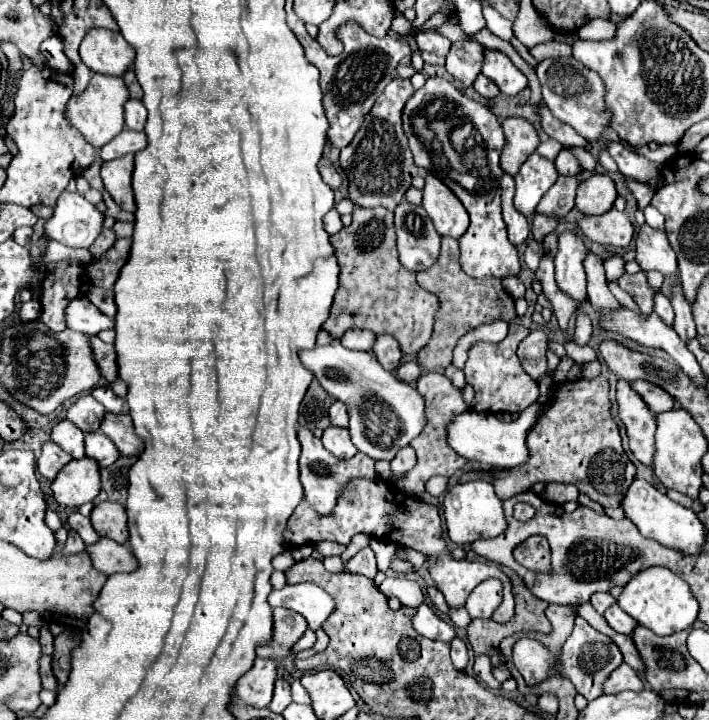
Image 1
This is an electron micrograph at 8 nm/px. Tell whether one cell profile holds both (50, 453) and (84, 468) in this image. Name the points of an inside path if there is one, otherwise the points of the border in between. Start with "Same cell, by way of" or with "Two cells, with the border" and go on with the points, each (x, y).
Two cells, with the border (53, 482), (57, 478), (57, 475), (63, 470), (63, 467), (65, 467), (67, 463), (70, 463), (73, 460)

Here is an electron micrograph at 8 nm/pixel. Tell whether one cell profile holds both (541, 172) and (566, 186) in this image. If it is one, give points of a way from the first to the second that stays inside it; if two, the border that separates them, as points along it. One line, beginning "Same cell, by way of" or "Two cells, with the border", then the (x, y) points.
Two cells, with the border (536, 212), (537, 205), (541, 202), (541, 199), (544, 198), (547, 191), (557, 182), (560, 176)

